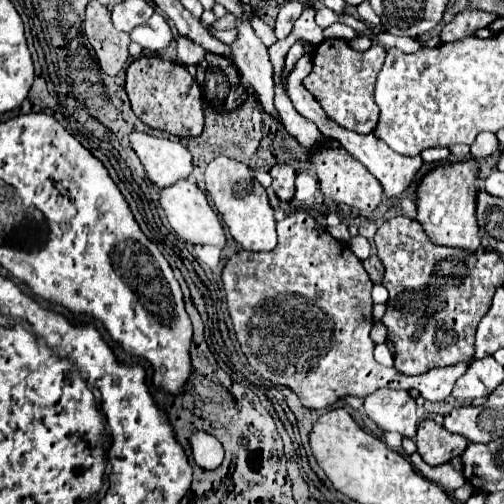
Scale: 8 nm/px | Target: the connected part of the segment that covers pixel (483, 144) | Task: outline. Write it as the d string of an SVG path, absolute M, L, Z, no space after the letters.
M479 132L477 138L475 138L475 142L471 144L471 156L475 160L487 158L487 156L491 156L497 150L499 150L499 142L497 142L497 138L495 138L493 132Z

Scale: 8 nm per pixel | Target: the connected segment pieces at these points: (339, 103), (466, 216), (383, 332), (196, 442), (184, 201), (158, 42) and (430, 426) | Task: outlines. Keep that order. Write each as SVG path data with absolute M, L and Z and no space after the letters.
M335 38L323 40L315 48L311 60L313 70L305 78L303 86L323 106L325 114L347 130L353 130L357 134L371 134L379 122L379 110L373 102L373 86L385 62L385 50L379 44L373 44L367 52L357 52L345 40Z
M465 160L465 162L453 162L443 164L433 170L429 170L421 182L417 184L417 220L427 232L427 236L441 246L451 248L463 248L463 250L477 250L481 244L477 216L475 216L475 198L479 188L475 186L479 174L477 162Z
M381 320L374 322L373 330L371 330L371 340L375 344L384 343L387 340L387 328L385 328L385 324Z
M197 432L191 438L191 448L193 448L193 458L203 470L215 470L223 462L223 446L217 438L205 432Z
M183 178L181 182L175 182L169 188L163 188L159 194L159 204L167 214L167 220L173 228L173 232L181 238L181 240L189 240L193 244L213 244L217 248L225 246L225 230L223 224L217 216L217 212L211 208L211 204L207 202L205 192L195 184L195 180L191 178Z
M155 12L145 24L133 28L129 36L133 42L141 44L145 50L151 50L151 52L159 52L159 50L167 48L169 42L173 40L171 28L159 12Z
M423 420L417 426L415 444L417 444L417 452L427 464L439 466L455 456L461 456L467 446L467 440L463 436L445 430L441 424L433 420Z

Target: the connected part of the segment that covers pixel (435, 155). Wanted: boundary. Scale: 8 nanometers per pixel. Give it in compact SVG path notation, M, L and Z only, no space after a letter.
M446 147L428 148L421 153L421 158L423 158L423 162L425 162L425 164L445 160L447 156L449 156L449 150Z

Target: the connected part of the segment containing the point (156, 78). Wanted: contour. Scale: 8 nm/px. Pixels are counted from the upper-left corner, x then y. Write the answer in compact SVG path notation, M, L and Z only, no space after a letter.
M141 56L133 60L127 68L125 78L125 92L129 96L131 108L137 114L139 120L143 120L147 126L165 130L175 136L199 136L203 130L203 98L197 82L177 62L163 60L161 56Z

